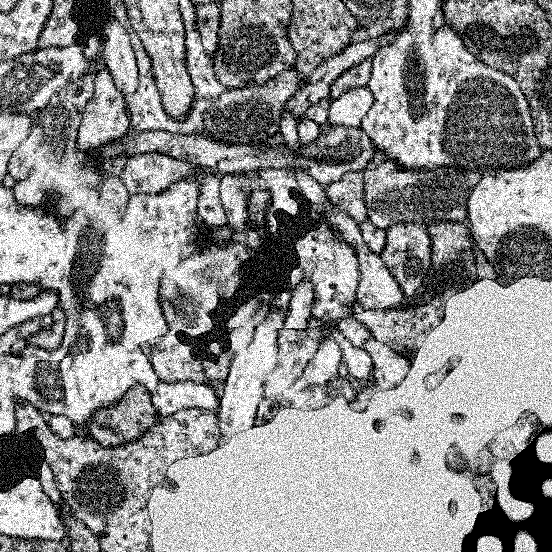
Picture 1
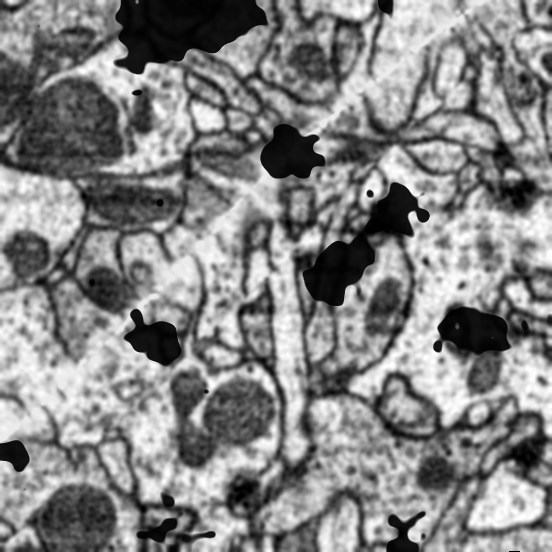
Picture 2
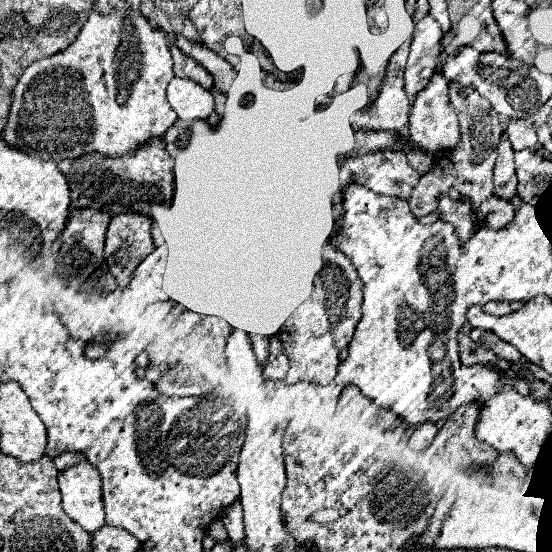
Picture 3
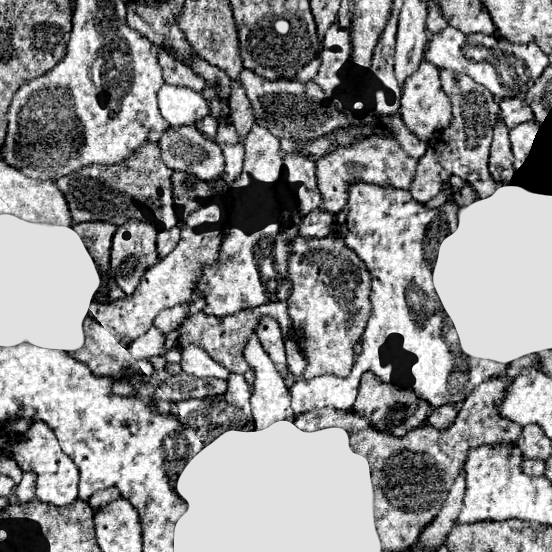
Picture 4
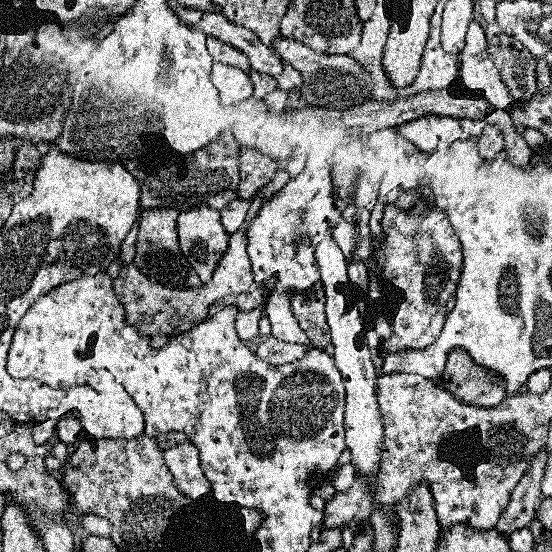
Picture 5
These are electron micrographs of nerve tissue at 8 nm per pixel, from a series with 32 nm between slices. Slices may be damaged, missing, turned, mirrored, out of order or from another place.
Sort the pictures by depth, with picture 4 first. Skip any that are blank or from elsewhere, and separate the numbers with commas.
4, 3, 1, 5, 2

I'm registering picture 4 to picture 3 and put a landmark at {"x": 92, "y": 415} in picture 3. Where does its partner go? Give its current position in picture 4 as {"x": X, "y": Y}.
{"x": 121, "y": 451}

